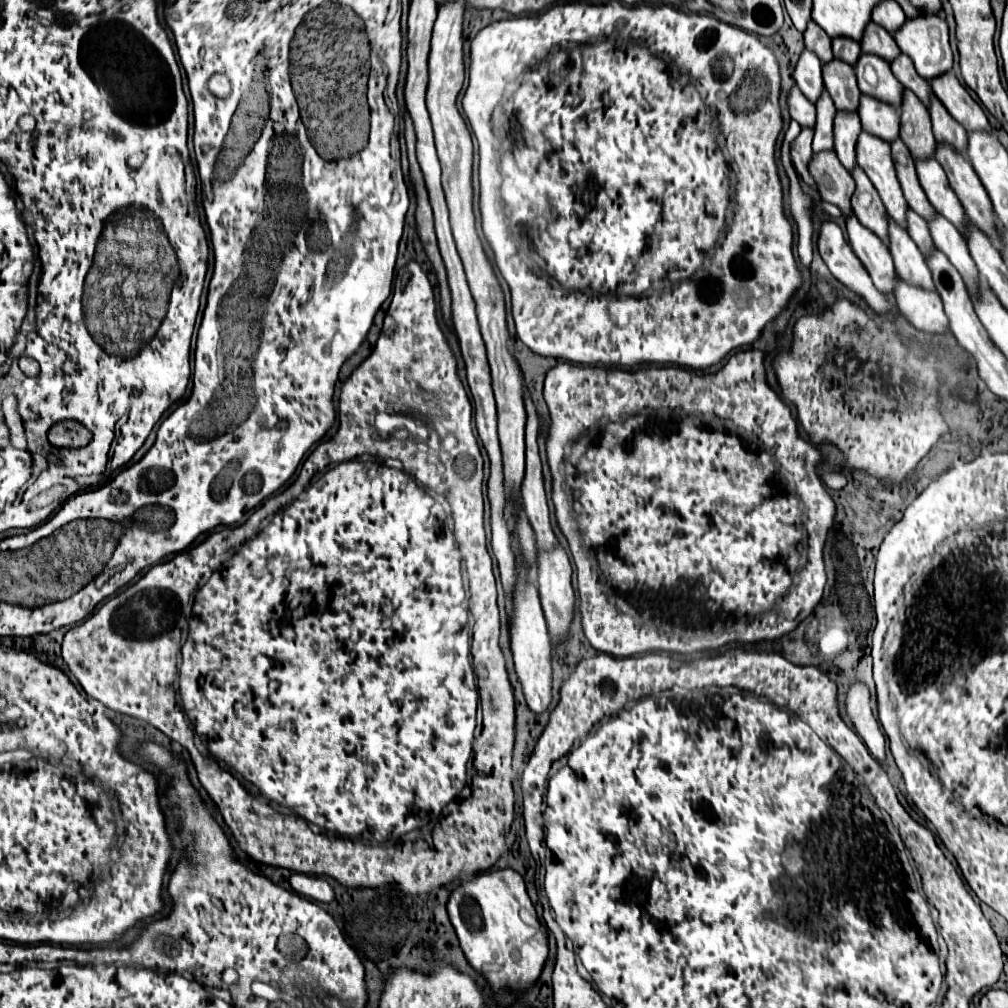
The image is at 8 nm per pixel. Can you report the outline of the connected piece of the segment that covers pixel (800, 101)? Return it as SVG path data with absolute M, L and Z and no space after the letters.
M794 85L788 93L788 111L790 111L790 117L796 119L802 127L814 127L816 123L816 109L814 109L814 103L808 101L800 89Z

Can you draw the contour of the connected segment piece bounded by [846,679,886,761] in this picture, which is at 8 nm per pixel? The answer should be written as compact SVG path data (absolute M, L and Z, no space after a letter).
M852 681L846 693L846 713L860 735L860 739L870 749L872 757L878 761L886 759L886 737L882 727L878 725L872 705L870 705L870 689L862 681Z

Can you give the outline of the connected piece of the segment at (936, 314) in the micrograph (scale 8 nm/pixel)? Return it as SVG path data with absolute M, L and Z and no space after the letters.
M898 277L896 301L906 319L924 333L944 333L948 331L948 319L942 311L942 301L936 291L922 289L914 283L906 283Z

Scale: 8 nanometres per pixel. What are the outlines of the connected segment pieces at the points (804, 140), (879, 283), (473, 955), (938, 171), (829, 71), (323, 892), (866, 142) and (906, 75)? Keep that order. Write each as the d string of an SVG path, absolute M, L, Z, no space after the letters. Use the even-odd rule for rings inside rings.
M802 129L800 135L790 143L790 153L792 153L792 161L796 171L800 173L800 177L808 183L814 185L810 173L808 173L808 161L812 157L812 129Z
M854 211L846 217L846 231L848 231L848 241L850 247L854 249L856 257L862 261L866 271L870 273L876 289L880 291L894 291L894 281L896 281L896 269L890 257L888 247L872 233L866 229Z
M496 869L464 877L460 887L450 893L448 915L466 959L490 981L494 991L502 991L502 997L498 999L502 1005L514 1001L514 995L504 989L524 991L540 977L548 957L548 933L538 923L534 905L518 871ZM524 913L530 913L528 921L524 919Z
M934 157L928 159L920 159L916 161L916 173L918 173L918 181L922 185L922 189L926 191L926 197L930 199L932 207L944 215L950 223L954 223L960 233L966 231L966 213L956 197L956 193L952 191L952 187L948 185L946 173L940 167L940 163Z
M832 59L830 63L824 63L822 77L824 77L824 87L828 89L836 109L840 109L840 111L858 109L860 89L856 85L856 73L854 73L852 65L848 65L840 59Z
M292 873L290 885L302 897L308 897L308 899L314 899L320 903L330 903L334 899L334 889L330 887L330 883L324 877Z
M862 131L856 143L856 161L864 169L876 191L880 193L890 217L898 225L906 227L908 203L904 201L900 183L896 179L894 163L890 157L890 143Z
M900 53L896 61L892 61L892 73L906 89L914 91L924 105L930 103L930 85L916 73L916 67L912 65L912 59L906 53Z

